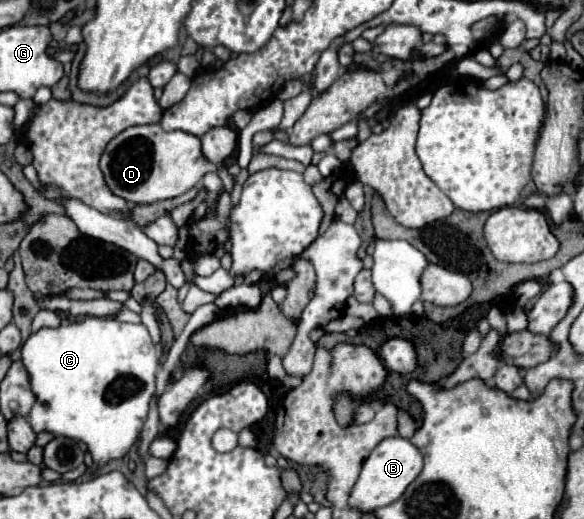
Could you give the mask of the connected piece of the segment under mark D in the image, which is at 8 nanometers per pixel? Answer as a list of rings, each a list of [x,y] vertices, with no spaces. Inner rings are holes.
[[[159,124],[131,126],[117,134],[101,156],[101,172],[107,188],[137,206],[169,200],[185,194],[189,188],[201,182],[207,172],[215,172],[217,166],[209,164],[201,156],[201,140],[187,132],[165,132]],[[153,154],[153,162],[151,162]]]

